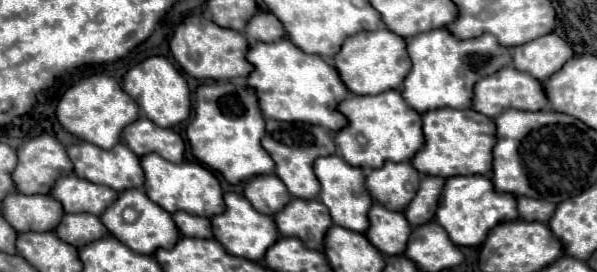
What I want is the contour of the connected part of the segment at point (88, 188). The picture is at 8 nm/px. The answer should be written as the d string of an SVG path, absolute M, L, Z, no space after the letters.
M71 174L59 178L49 196L63 204L63 212L89 212L99 216L99 212L103 212L103 208L115 200L117 192Z

